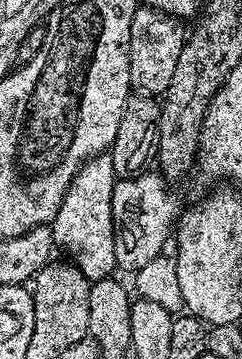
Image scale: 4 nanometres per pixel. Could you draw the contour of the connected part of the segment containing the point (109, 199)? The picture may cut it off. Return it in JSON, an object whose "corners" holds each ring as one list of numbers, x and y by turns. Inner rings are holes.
{"corners":[[104,153,81,165,75,179,72,180,71,187,68,188,67,195,64,196,63,203,59,211,53,217,51,228,53,231,54,244,61,250,65,249,66,256,83,271,83,275,92,283,101,278,112,276,118,268,114,251,114,227,113,222,113,197,114,187,117,184,117,176,114,171,114,163,110,154]]}

